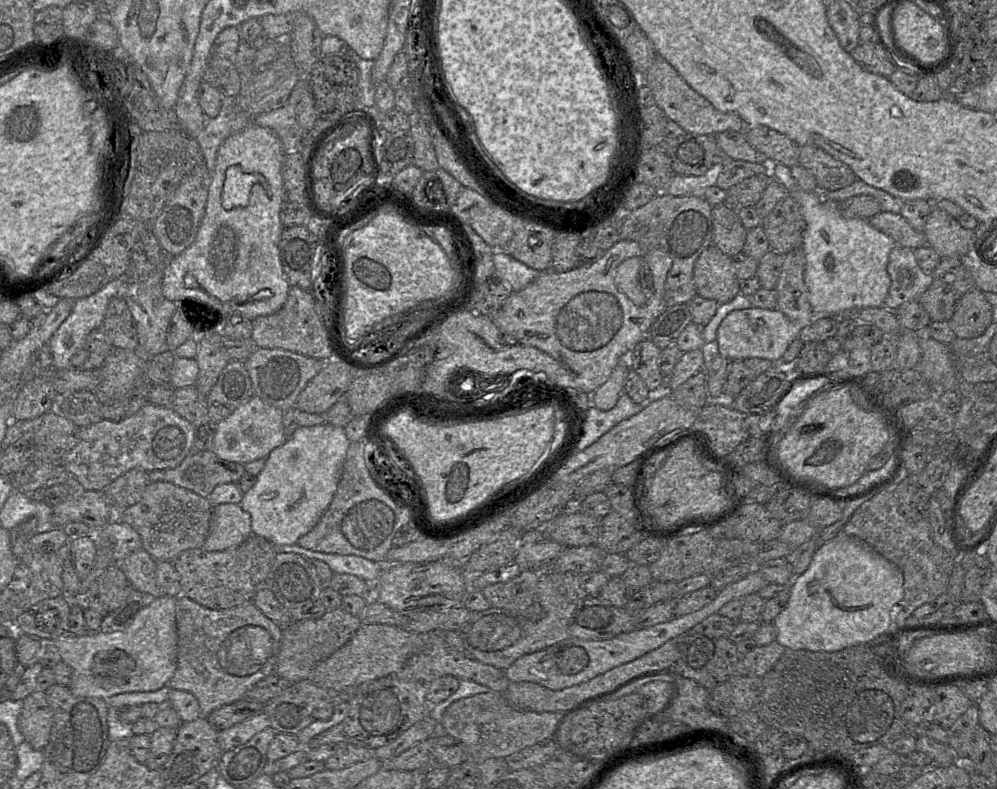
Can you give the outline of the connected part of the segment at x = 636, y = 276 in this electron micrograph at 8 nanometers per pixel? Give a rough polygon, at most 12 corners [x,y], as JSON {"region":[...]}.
{"region":[[642,258],[616,269],[614,283],[638,306],[646,303],[640,285]]}

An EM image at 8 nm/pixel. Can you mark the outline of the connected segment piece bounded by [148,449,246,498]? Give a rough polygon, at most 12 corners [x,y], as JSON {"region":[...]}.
{"region":[[194,450],[173,469],[148,473],[208,498],[236,483],[244,464]]}

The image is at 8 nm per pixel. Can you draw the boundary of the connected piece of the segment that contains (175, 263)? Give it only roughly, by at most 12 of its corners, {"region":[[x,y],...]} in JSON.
{"region":[[220,145],[196,238],[162,294],[212,316],[287,300],[283,145]]}

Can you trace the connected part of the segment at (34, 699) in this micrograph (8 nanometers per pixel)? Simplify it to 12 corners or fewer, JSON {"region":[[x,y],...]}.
{"region":[[45,691],[22,701],[18,727],[43,751],[53,724]]}

